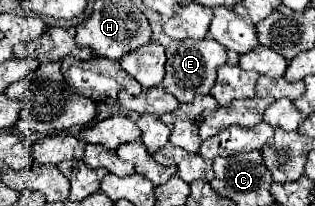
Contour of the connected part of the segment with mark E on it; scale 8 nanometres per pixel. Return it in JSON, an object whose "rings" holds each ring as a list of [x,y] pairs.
{"rings":[[[205,37],[201,41],[193,39],[171,41],[171,45],[167,47],[167,63],[165,63],[167,73],[161,81],[163,89],[175,95],[179,103],[191,103],[195,95],[207,95],[211,91],[211,87],[215,85],[217,67],[221,67],[225,61],[227,61],[227,49],[211,37]]]}

